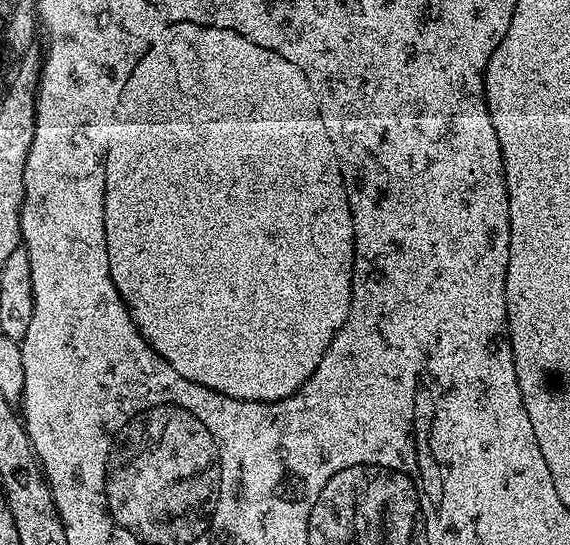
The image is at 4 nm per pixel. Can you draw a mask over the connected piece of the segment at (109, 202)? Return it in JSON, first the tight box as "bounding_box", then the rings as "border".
{"bounding_box":[104,21,354,401],"border":[[[181,21],[170,25],[139,59],[116,103],[106,152],[104,231],[108,267],[116,291],[130,309],[142,337],[184,379],[241,401],[279,401],[298,390],[320,367],[336,331],[348,319],[354,270],[354,224],[338,156],[328,139],[320,107],[296,63],[260,47],[244,35],[215,25]]]}

